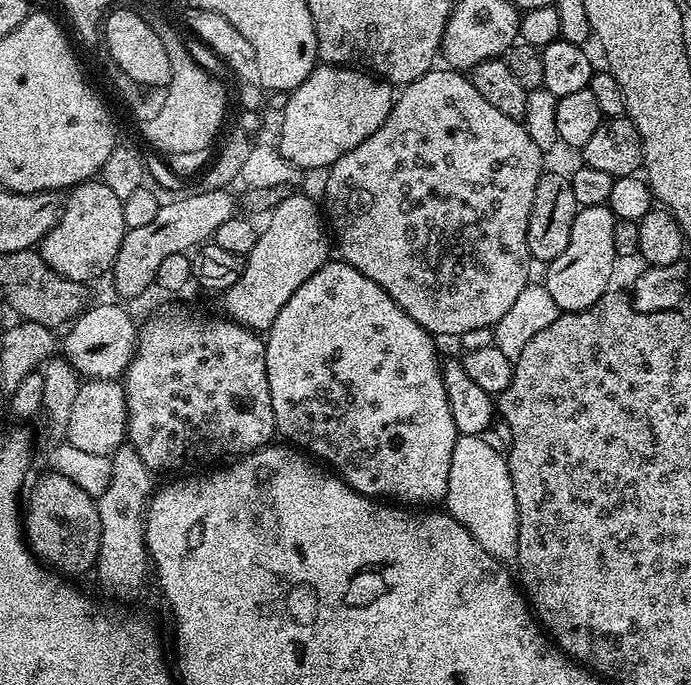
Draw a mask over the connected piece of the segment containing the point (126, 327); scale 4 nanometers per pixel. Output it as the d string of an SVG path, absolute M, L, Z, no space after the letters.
M110 302L94 307L91 305L71 323L67 332L63 355L75 371L87 379L119 379L128 368L139 340L138 324L135 324L129 312Z

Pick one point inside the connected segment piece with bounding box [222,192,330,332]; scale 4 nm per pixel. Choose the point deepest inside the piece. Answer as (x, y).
(293, 245)

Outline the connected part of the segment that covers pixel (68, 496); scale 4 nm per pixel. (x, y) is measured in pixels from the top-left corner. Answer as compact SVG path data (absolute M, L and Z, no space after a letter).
M47 472L37 482L32 497L26 500L26 539L29 547L45 563L67 575L91 573L95 569L102 540L97 501L60 472Z

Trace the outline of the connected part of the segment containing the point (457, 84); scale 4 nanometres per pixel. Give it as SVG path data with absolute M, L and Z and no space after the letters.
M433 66L429 72L422 74L422 78L399 89L398 95L393 99L392 109L386 122L382 122L382 126L378 126L378 130L374 130L374 134L370 134L366 142L358 142L354 150L342 154L332 167L327 169L328 181L324 184L322 204L326 209L331 231L336 231L334 244L335 247L336 244L340 247L339 259L354 266L358 274L366 274L370 282L378 282L378 286L382 286L382 290L386 290L386 294L394 298L396 305L406 310L406 314L410 314L410 318L414 318L418 326L431 332L433 337L458 338L466 334L466 330L492 328L510 310L510 306L517 301L518 294L522 293L530 283L528 277L530 206L534 206L534 190L546 168L544 160L546 160L545 153L541 152L538 146L534 146L534 138L526 134L523 123L514 117L507 117L492 103L486 102L463 71L447 66Z

